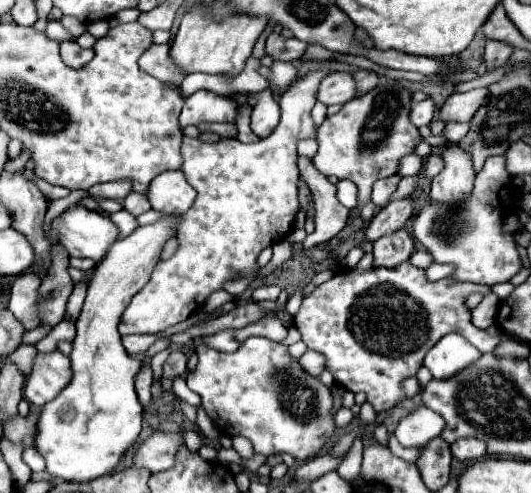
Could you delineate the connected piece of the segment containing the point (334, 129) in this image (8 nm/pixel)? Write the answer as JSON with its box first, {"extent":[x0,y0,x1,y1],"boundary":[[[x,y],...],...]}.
{"extent":[312,87,420,211],"boundary":[[[376,87],[348,101],[336,115],[326,117],[318,127],[318,153],[312,157],[312,163],[322,175],[336,175],[338,179],[348,179],[358,187],[356,211],[370,201],[374,181],[396,175],[400,159],[414,153],[414,147],[420,143],[420,133],[410,123],[412,105],[414,99],[408,89]]]}

